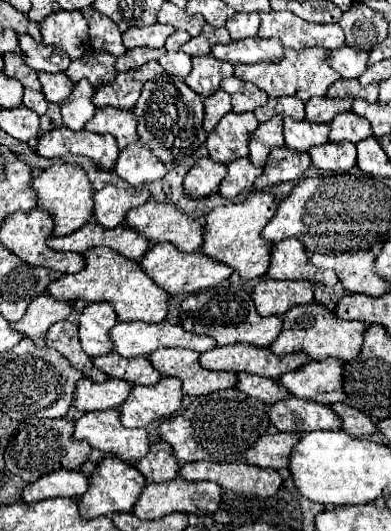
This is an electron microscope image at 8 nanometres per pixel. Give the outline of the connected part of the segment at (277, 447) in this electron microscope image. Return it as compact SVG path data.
M273 433L259 437L247 453L247 463L275 471L285 469L291 447L297 443L297 437L301 437L301 433Z

